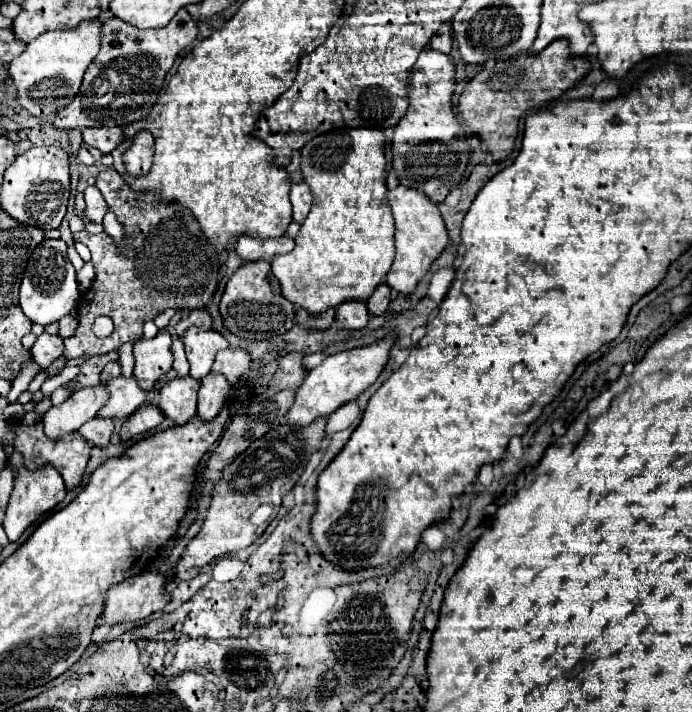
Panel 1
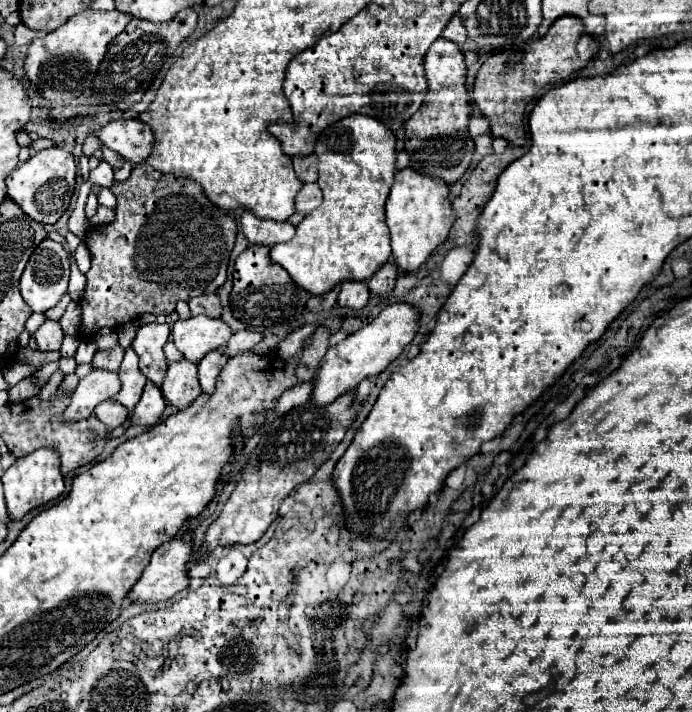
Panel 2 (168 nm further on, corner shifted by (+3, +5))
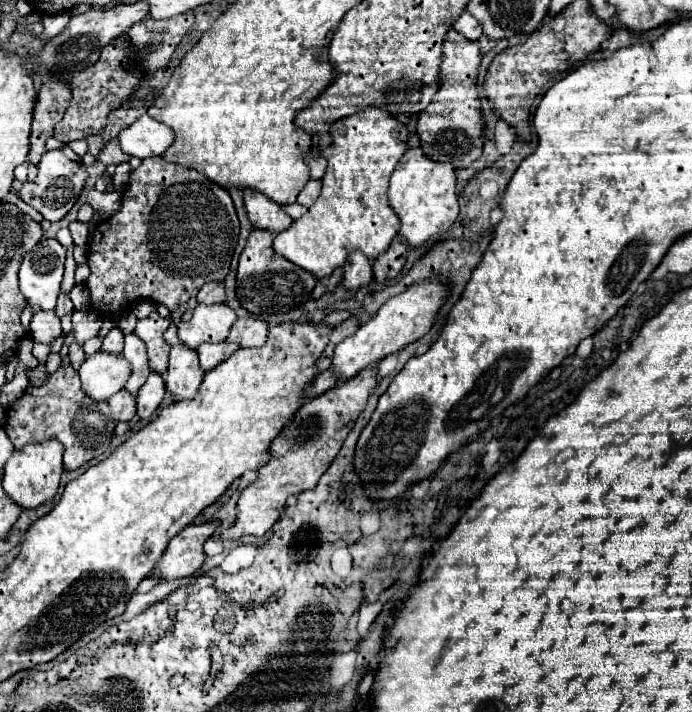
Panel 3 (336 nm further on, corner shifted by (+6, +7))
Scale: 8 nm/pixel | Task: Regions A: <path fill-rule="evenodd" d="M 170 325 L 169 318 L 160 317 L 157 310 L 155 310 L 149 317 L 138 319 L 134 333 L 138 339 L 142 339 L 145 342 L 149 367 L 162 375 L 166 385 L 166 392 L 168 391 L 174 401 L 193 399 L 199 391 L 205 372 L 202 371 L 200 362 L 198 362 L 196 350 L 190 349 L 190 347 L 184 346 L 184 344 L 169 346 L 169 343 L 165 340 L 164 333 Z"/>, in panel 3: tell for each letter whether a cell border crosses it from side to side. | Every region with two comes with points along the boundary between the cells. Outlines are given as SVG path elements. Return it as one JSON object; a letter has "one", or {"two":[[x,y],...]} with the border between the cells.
{"A":{"two":[[171,346],[167,355],[166,371],[162,376]]}}

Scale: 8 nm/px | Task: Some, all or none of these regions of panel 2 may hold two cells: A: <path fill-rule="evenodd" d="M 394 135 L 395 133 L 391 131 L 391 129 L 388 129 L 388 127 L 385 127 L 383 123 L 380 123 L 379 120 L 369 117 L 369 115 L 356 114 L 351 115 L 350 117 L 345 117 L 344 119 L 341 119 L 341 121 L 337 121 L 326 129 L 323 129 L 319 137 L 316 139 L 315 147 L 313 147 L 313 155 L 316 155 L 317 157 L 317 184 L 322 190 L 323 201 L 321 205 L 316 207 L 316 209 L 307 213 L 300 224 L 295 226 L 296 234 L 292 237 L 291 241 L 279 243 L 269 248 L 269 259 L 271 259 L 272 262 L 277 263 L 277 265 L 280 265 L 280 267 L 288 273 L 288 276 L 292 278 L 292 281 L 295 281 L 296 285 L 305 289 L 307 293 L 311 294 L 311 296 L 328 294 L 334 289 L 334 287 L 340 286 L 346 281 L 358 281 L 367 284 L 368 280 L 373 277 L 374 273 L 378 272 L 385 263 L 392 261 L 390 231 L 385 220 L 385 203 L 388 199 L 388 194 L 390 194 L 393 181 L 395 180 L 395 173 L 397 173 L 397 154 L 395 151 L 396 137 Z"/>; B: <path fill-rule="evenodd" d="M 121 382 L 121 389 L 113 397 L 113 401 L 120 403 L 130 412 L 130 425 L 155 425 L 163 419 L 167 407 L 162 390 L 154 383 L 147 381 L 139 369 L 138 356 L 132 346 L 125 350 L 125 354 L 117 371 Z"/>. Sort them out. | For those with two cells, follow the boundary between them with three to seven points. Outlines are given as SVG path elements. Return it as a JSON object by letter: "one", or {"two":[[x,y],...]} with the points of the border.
{"A":"one","B":{"two":[[147,381],[143,386],[140,398],[130,413]]}}

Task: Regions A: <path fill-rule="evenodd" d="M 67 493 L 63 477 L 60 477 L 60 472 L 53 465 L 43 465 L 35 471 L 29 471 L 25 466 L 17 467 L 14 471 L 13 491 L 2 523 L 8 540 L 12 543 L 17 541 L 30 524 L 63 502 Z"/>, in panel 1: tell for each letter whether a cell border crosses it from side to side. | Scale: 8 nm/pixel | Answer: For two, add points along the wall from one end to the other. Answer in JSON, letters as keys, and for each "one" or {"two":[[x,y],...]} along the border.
{"A":"one"}

